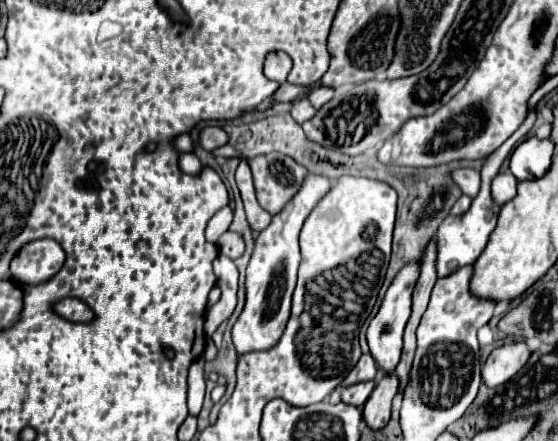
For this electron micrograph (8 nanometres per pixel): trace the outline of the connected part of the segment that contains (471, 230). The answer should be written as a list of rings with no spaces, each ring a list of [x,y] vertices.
[[[537,108],[527,114],[525,121],[521,124],[519,129],[493,153],[487,157],[487,161],[483,163],[483,169],[481,169],[481,191],[479,195],[473,199],[471,207],[467,213],[463,215],[449,215],[445,217],[445,221],[439,225],[439,231],[435,235],[435,241],[437,241],[437,277],[447,277],[451,275],[455,269],[459,267],[465,267],[465,265],[473,265],[475,259],[479,259],[479,255],[483,253],[483,249],[487,247],[487,241],[489,241],[489,235],[493,233],[495,225],[497,225],[497,215],[499,215],[499,205],[495,203],[495,199],[491,197],[491,181],[493,177],[499,173],[499,167],[501,163],[505,161],[505,157],[509,155],[523,136],[525,136],[533,127],[537,117]]]

